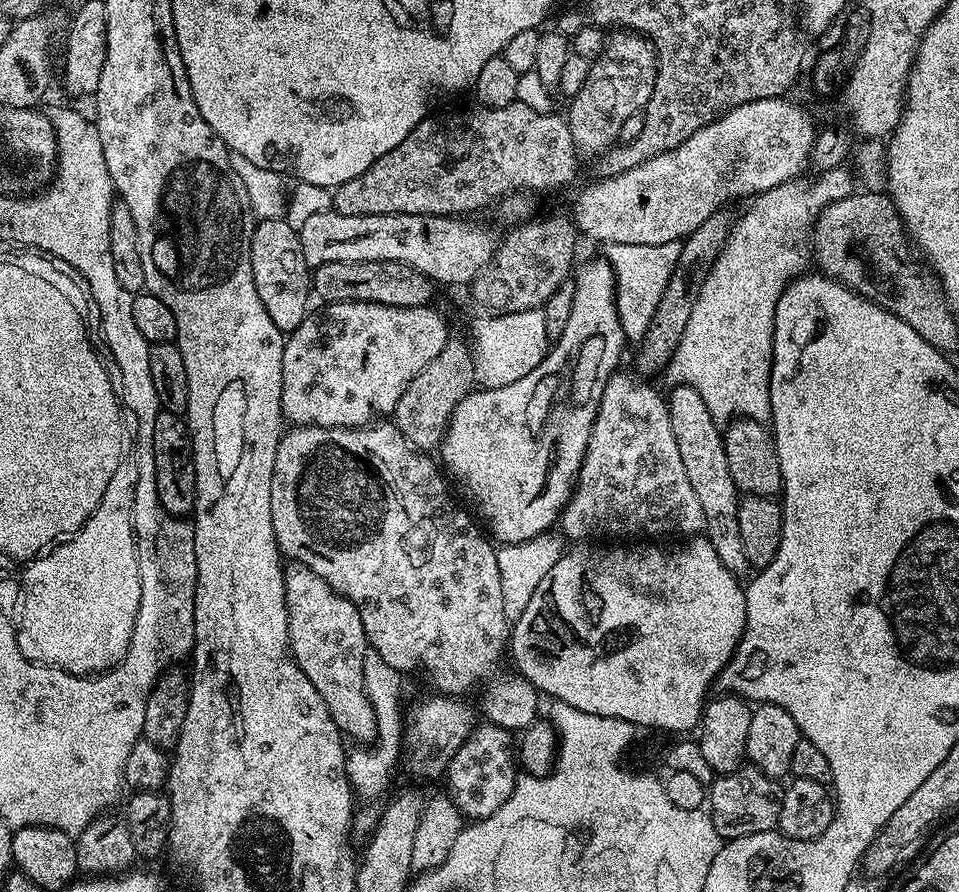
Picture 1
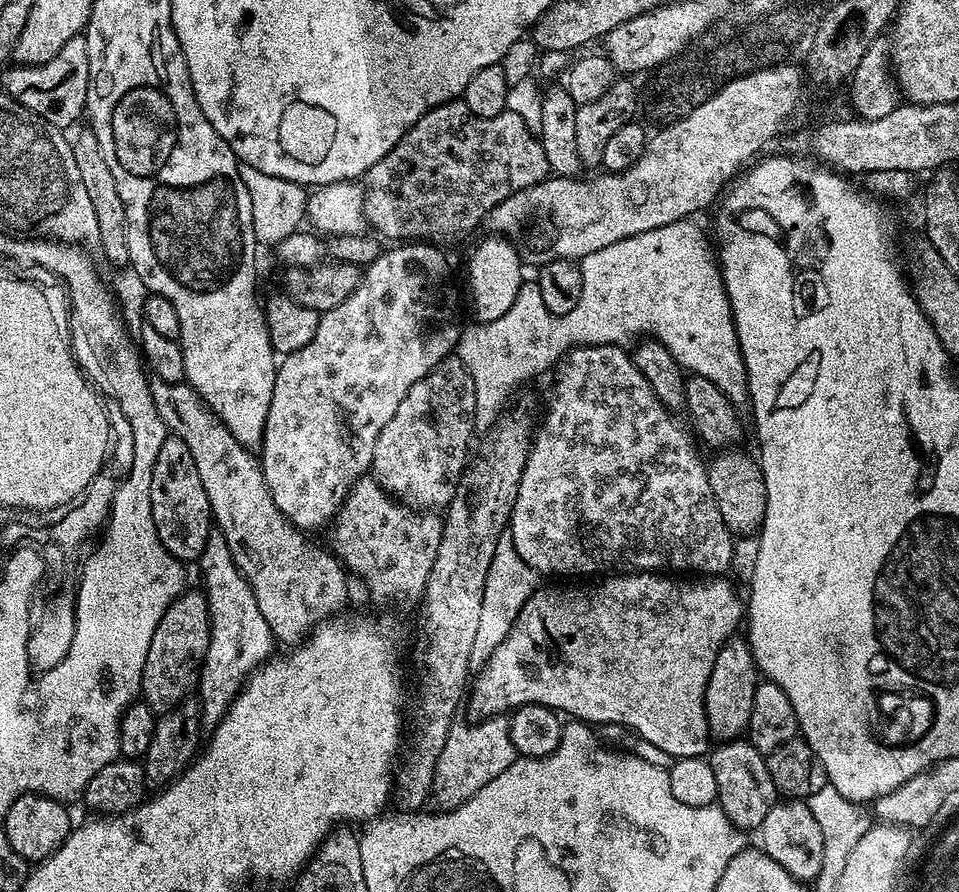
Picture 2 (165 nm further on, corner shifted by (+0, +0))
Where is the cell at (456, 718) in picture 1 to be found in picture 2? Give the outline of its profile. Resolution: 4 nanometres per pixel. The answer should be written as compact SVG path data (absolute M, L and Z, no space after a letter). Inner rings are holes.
M630 572L627 574L612 574L601 584L596 582L584 582L581 588L544 588L537 587L532 597L522 606L510 634L494 650L484 667L475 673L470 684L470 691L466 696L466 712L473 721L487 720L490 716L502 716L511 713L523 704L541 704L555 710L568 718L575 718L589 725L607 726L609 724L620 724L629 732L646 738L658 746L658 750L666 750L673 758L703 757L710 748L710 737L708 734L708 723L706 722L706 686L710 682L710 670L714 670L714 660L718 658L718 652L728 640L737 635L736 627L741 627L742 617L746 608L742 603L742 596L736 593L737 585L731 579L723 575L709 576L707 578L692 578L689 584L683 584L683 579L673 578L668 574L657 574L655 572Z

